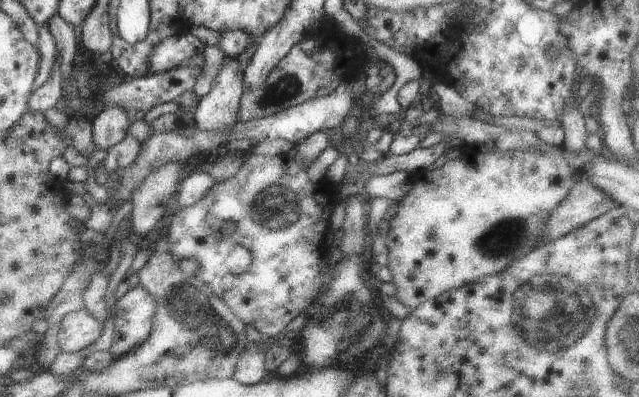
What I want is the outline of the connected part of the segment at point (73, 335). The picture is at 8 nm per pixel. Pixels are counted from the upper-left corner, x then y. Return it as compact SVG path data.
M86 309L63 316L57 340L60 352L75 353L92 344L103 331L103 322L93 318Z

